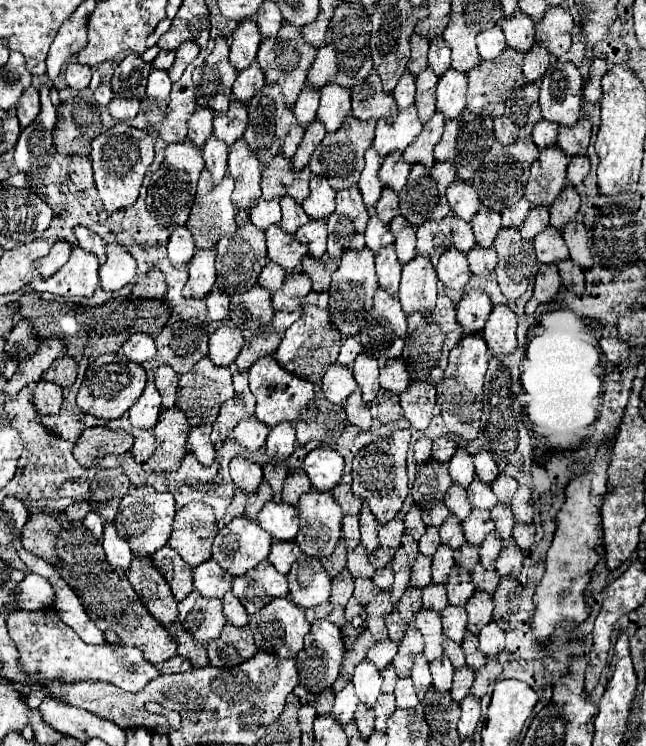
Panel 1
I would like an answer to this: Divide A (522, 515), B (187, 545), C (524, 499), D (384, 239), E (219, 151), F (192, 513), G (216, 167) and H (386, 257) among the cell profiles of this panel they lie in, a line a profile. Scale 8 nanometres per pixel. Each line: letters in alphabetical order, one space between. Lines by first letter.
A C
B F
D
E G
H

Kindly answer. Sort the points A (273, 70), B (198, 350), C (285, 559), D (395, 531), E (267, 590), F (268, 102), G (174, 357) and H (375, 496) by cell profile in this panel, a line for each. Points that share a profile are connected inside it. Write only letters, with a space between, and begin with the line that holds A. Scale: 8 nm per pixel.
A
B G
C
D
E
F
H

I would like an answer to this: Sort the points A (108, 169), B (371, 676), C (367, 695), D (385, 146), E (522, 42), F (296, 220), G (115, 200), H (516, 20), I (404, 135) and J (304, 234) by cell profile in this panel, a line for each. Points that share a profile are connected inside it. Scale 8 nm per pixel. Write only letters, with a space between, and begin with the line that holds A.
A G
B C
D I
E H
F
J

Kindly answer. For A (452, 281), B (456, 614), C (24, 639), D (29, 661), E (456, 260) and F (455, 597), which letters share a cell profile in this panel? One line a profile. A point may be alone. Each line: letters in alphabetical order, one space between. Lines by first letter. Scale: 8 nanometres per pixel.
A E
B
C D
F

